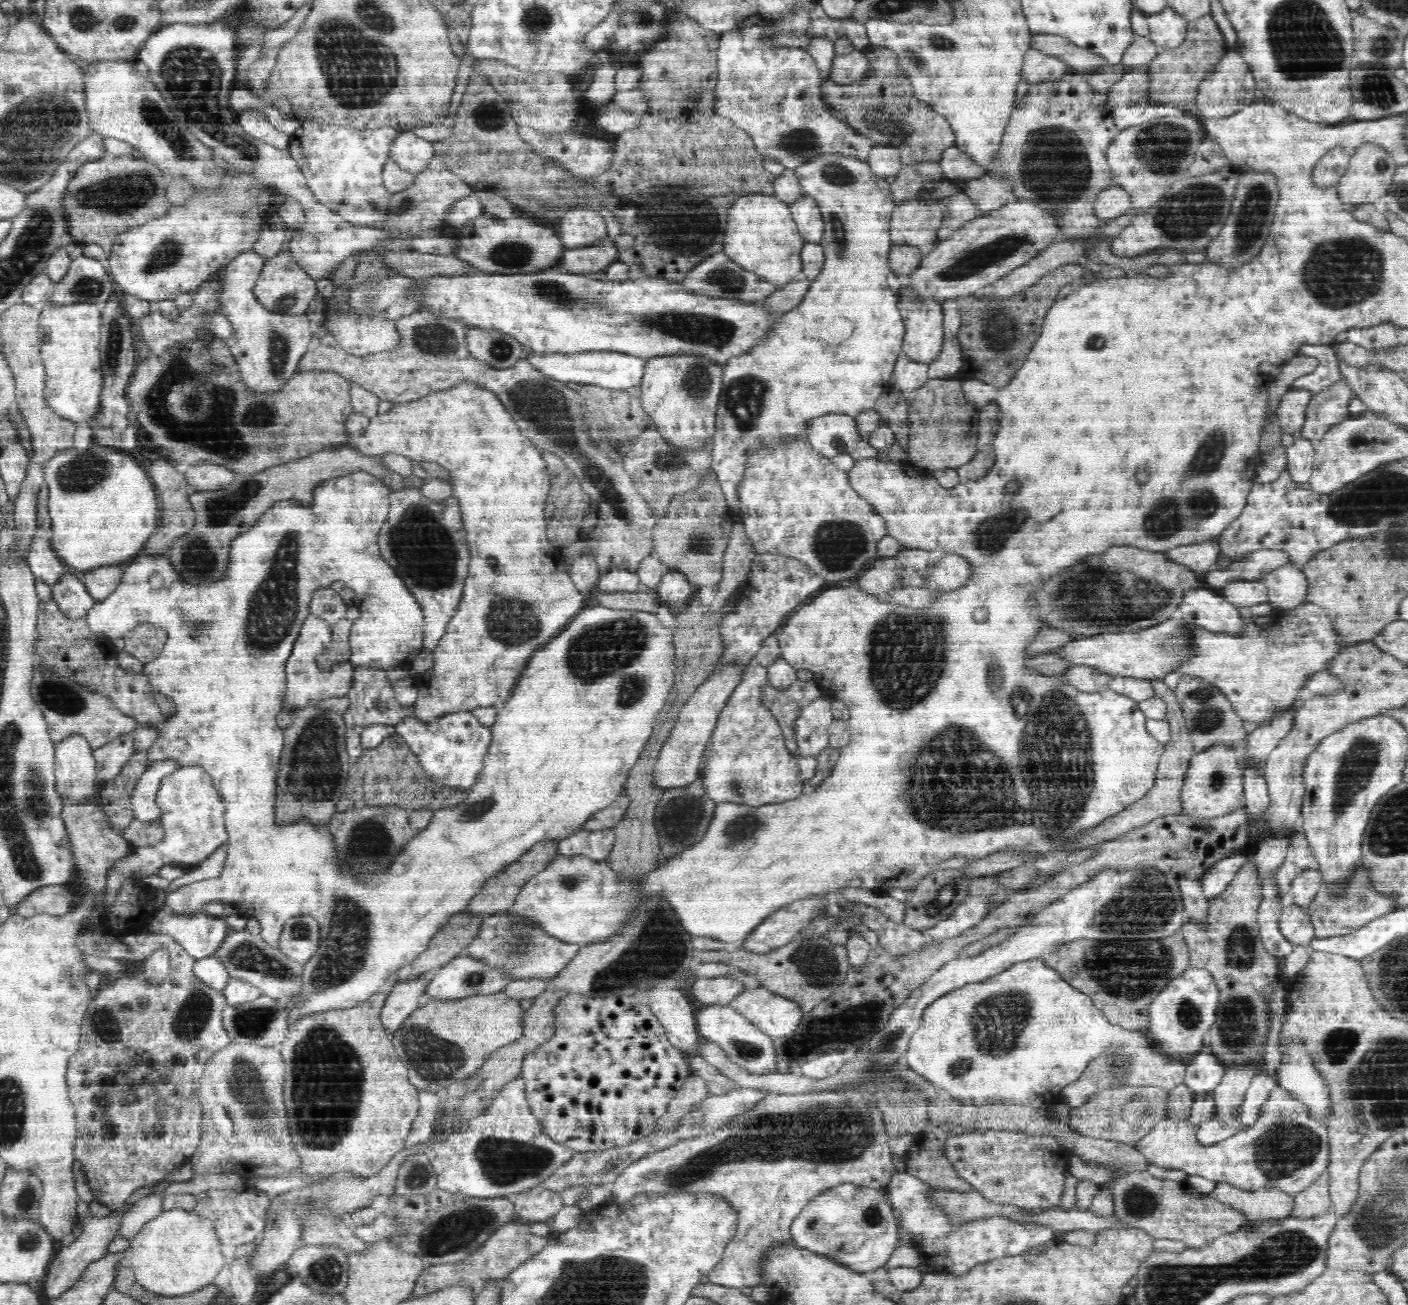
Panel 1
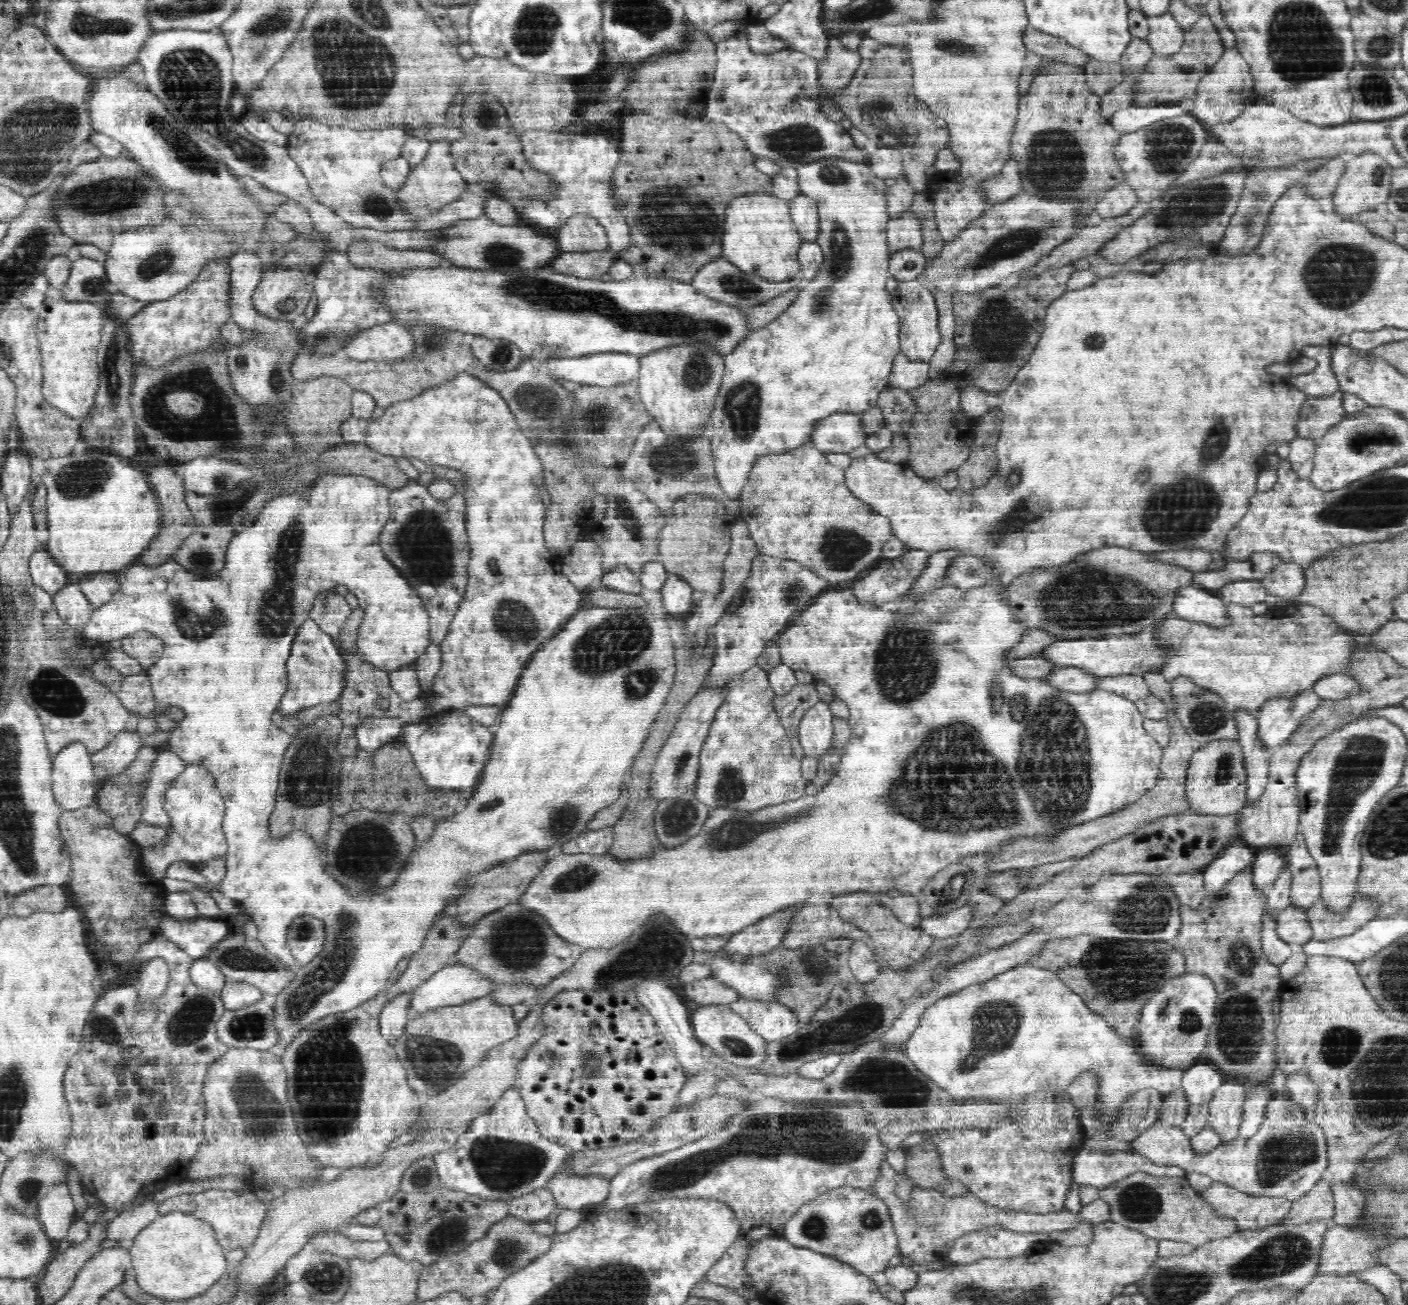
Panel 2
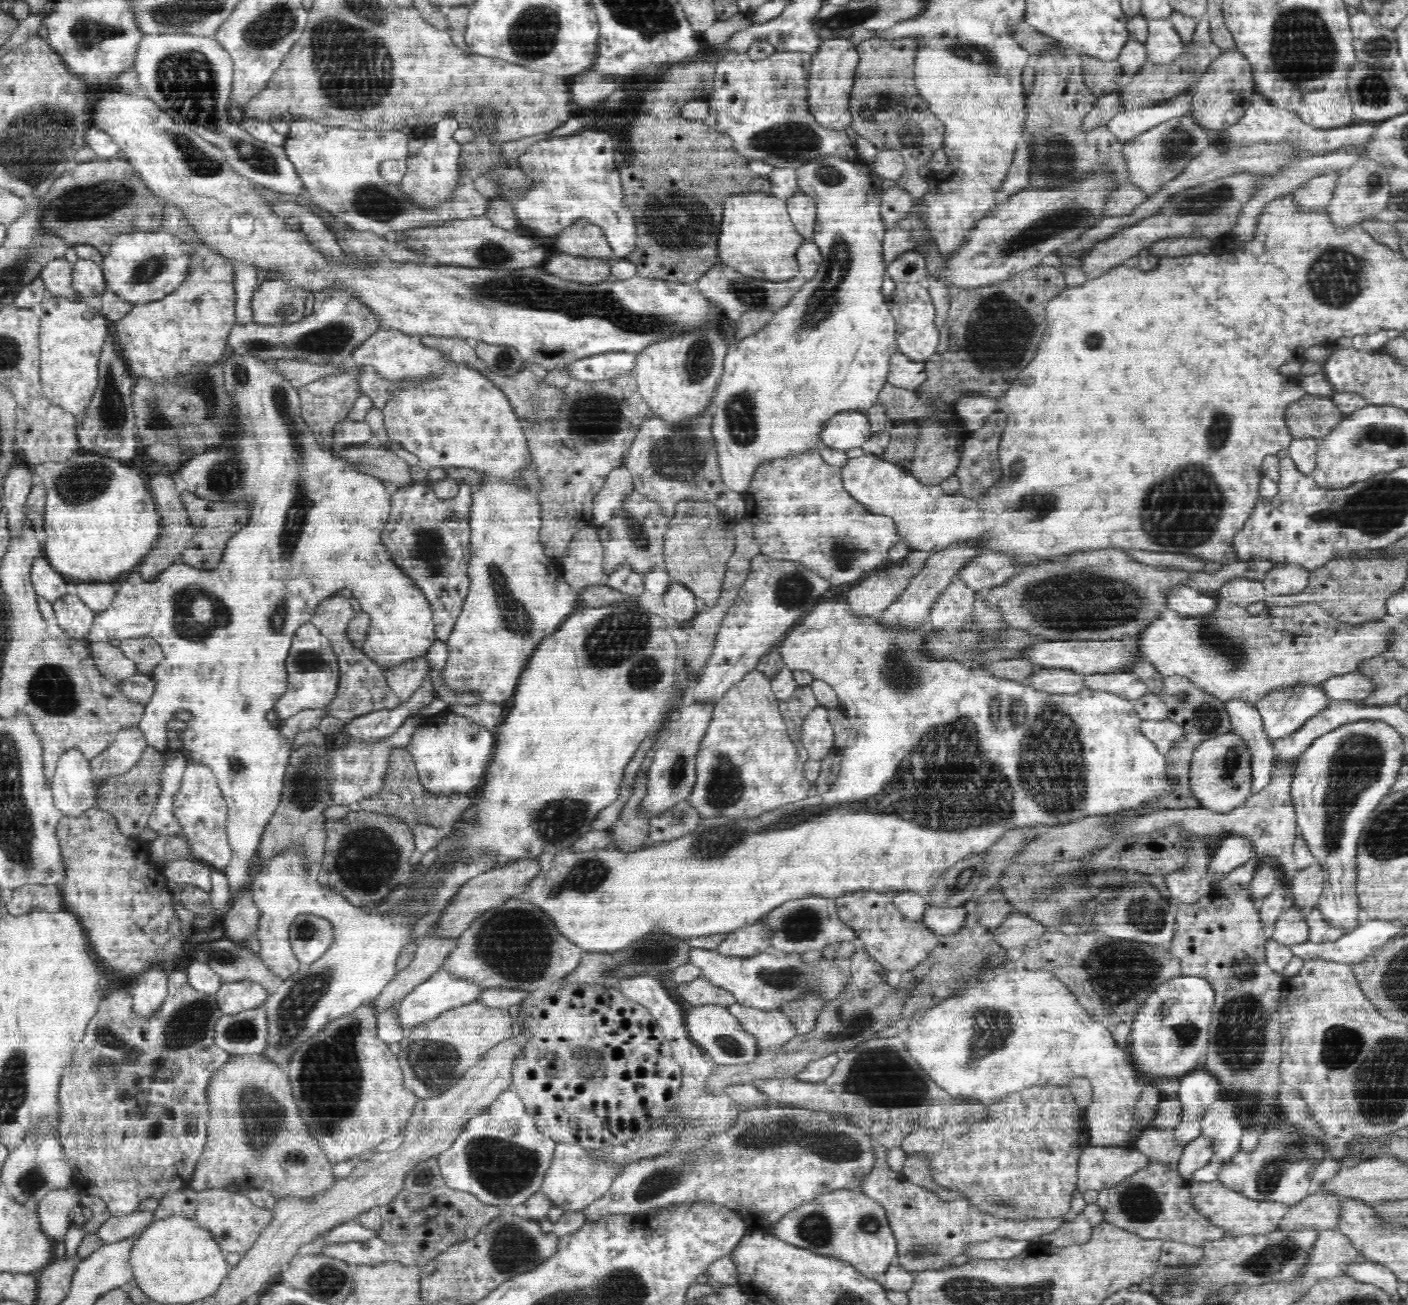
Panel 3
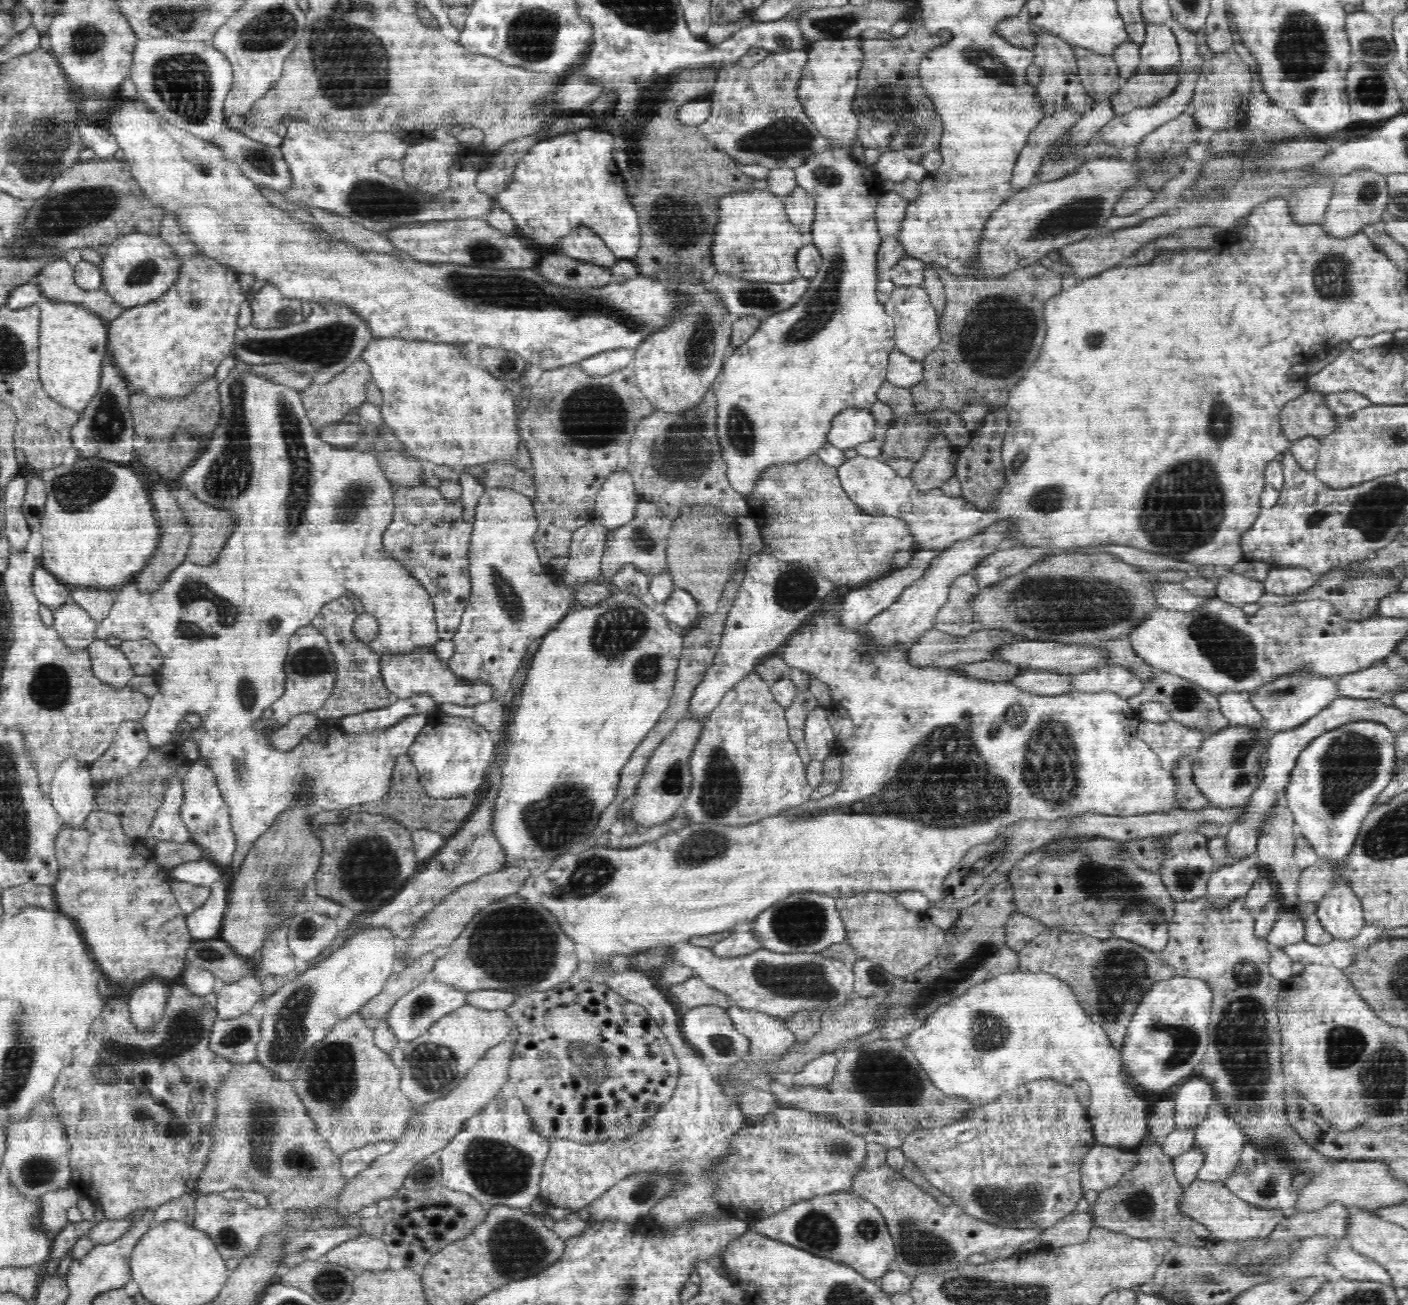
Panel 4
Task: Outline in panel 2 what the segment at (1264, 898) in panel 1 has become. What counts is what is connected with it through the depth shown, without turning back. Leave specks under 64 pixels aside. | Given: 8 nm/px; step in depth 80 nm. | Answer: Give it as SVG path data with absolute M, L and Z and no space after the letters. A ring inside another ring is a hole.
M1269 906L1262 908L1260 920L1261 947L1264 954L1274 964L1281 965L1295 948L1292 944L1282 940L1277 933L1277 917L1269 910Z

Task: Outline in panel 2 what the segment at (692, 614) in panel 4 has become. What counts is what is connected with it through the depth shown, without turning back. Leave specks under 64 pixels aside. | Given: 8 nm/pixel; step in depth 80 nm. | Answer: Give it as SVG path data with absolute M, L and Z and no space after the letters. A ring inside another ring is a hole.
M667 574L660 588L660 594L663 606L670 616L680 618L694 606L692 602L694 590L691 584L678 574Z

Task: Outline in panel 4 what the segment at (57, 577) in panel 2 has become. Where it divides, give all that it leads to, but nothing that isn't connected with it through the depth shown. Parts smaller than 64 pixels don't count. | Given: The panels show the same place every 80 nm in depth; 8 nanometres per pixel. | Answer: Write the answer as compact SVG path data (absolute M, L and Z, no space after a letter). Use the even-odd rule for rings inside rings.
M40 560L34 569L32 582L37 599L52 609L69 600L68 593L73 589L66 583L62 583L57 576L41 564Z

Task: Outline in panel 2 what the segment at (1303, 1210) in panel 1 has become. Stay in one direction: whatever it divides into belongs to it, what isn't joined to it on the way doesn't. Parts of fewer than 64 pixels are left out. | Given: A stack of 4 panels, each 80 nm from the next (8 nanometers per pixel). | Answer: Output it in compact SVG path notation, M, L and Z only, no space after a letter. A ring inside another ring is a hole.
M1323 1176L1304 1196L1293 1201L1292 1208L1283 1221L1308 1221L1329 1218L1334 1214L1331 1181Z

